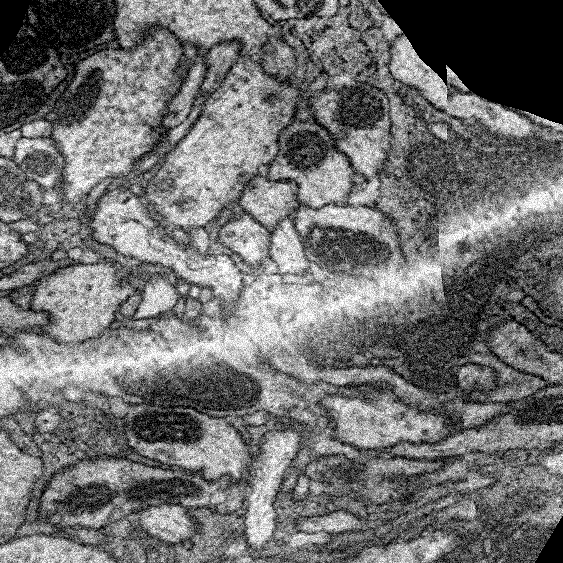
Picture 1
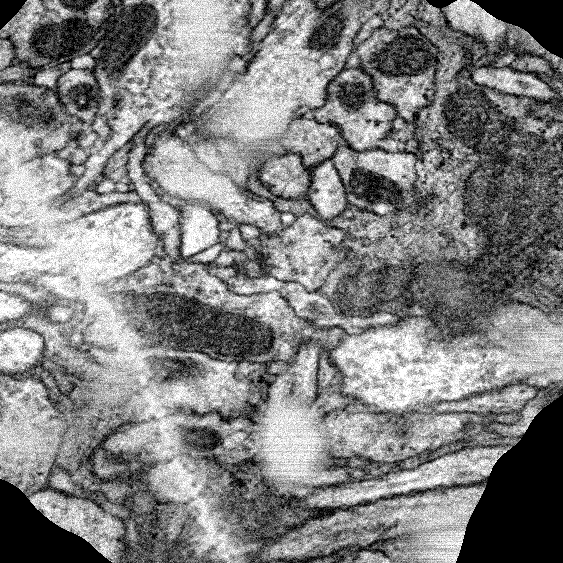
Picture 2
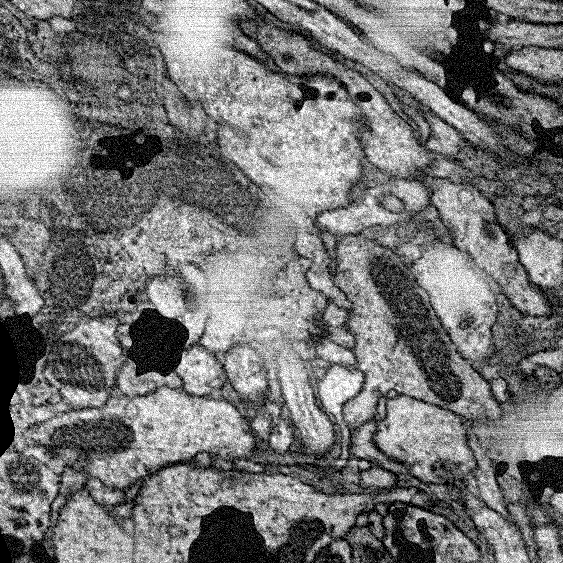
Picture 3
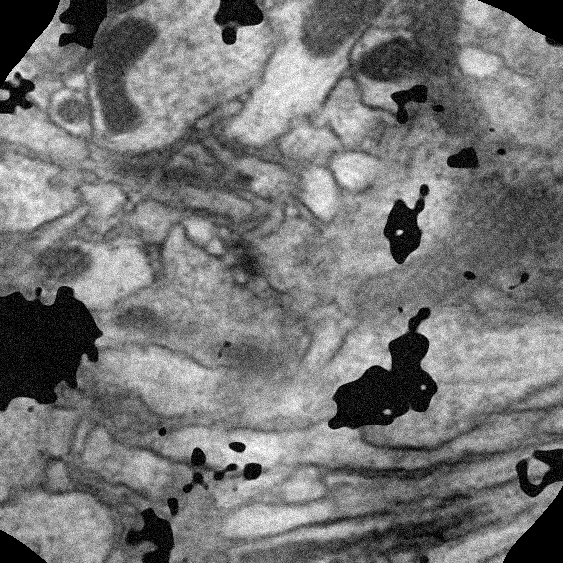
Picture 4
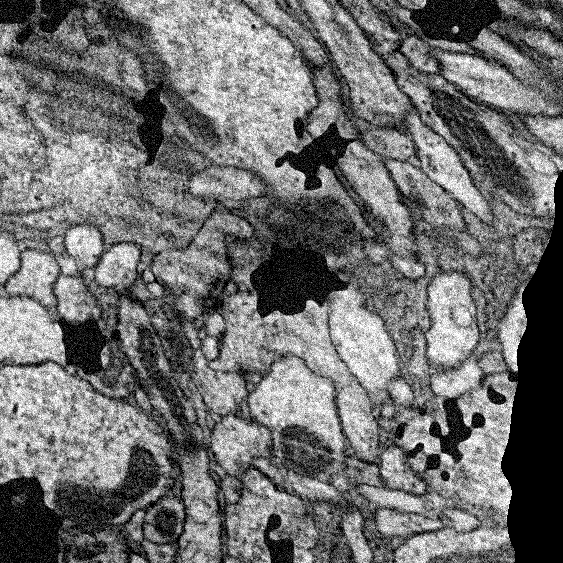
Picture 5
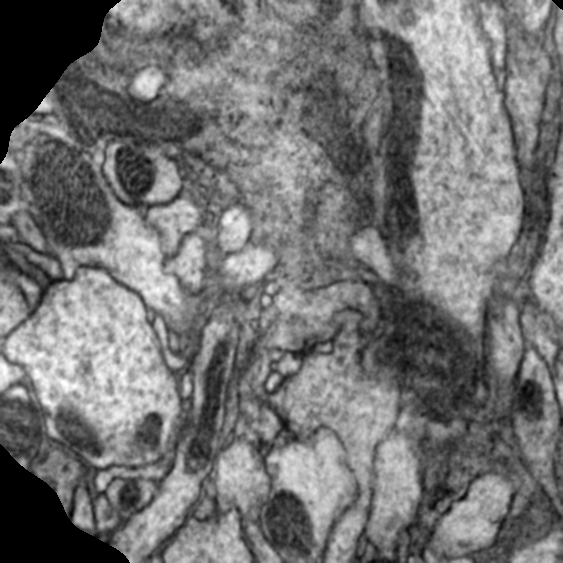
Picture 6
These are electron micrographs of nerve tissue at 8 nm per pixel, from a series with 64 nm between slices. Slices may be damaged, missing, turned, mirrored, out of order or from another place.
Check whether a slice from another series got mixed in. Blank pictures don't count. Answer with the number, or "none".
none

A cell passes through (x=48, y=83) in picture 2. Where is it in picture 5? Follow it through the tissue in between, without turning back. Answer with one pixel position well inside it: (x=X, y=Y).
(x=163, y=557)

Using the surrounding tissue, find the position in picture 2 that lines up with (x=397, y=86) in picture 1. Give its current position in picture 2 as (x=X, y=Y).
(x=449, y=36)

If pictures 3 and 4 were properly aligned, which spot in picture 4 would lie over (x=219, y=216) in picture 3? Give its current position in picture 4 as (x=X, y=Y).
(x=408, y=268)

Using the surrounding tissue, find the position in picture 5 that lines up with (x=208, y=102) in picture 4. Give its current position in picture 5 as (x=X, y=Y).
(x=92, y=400)

